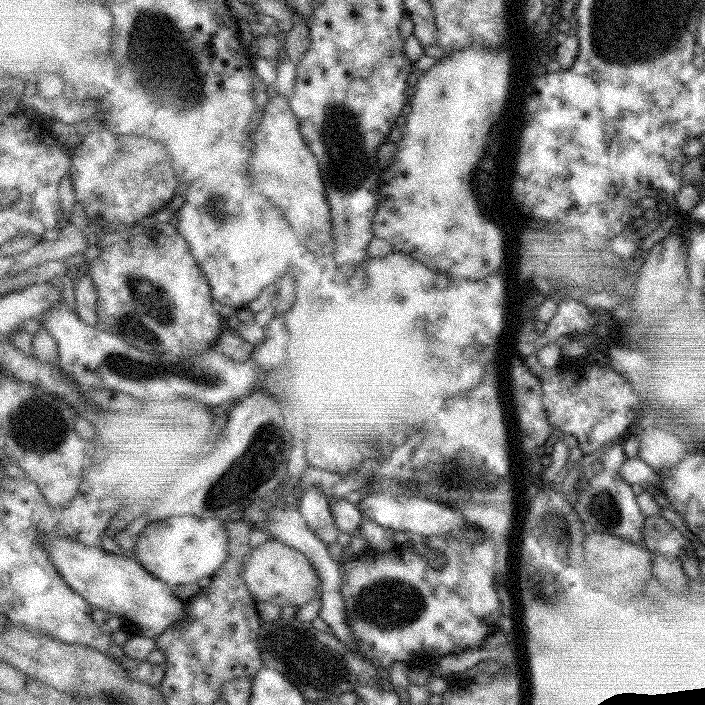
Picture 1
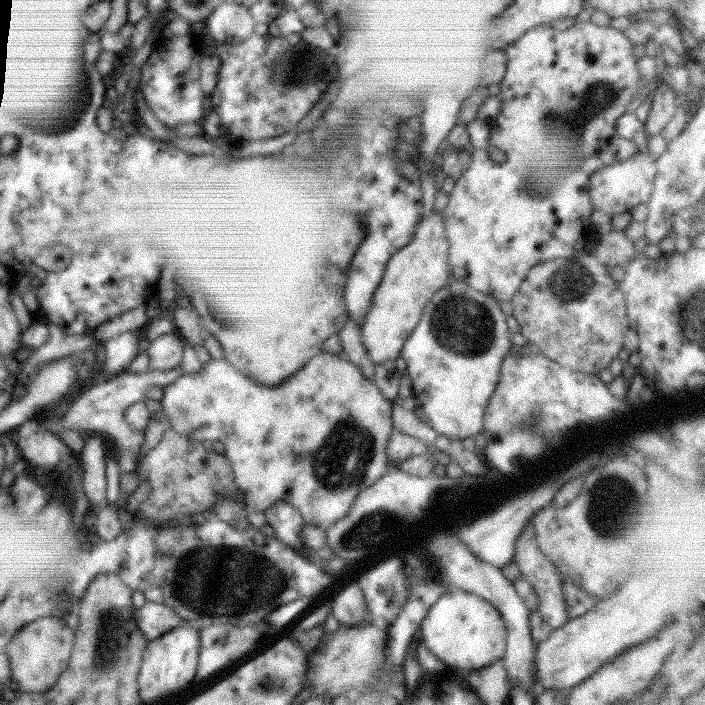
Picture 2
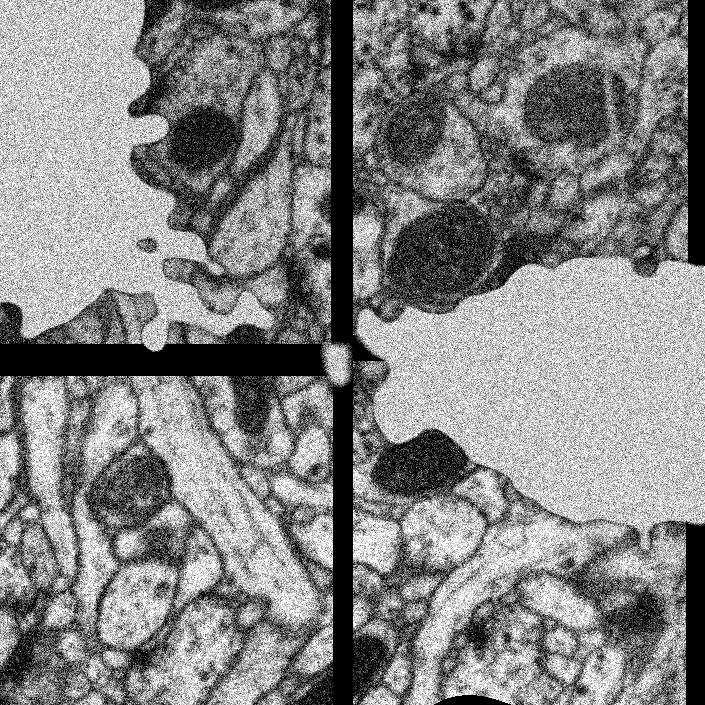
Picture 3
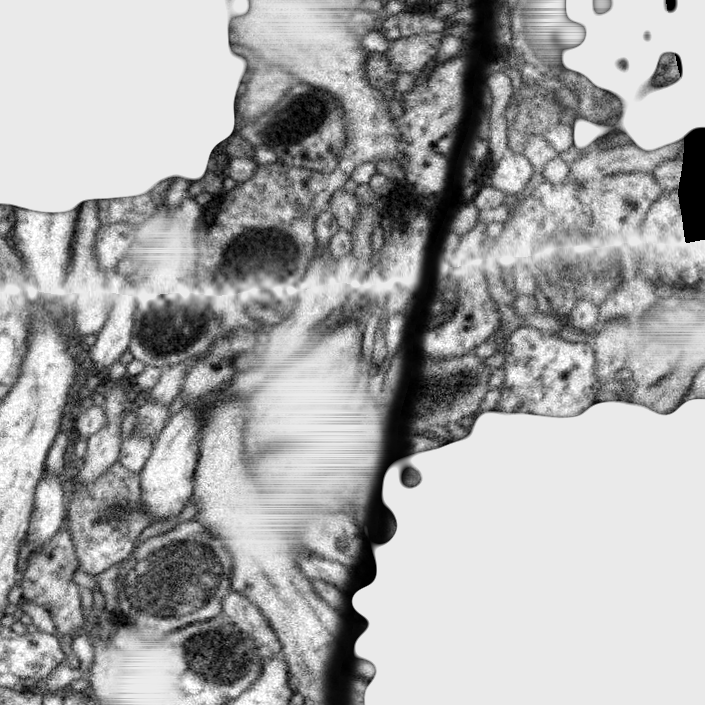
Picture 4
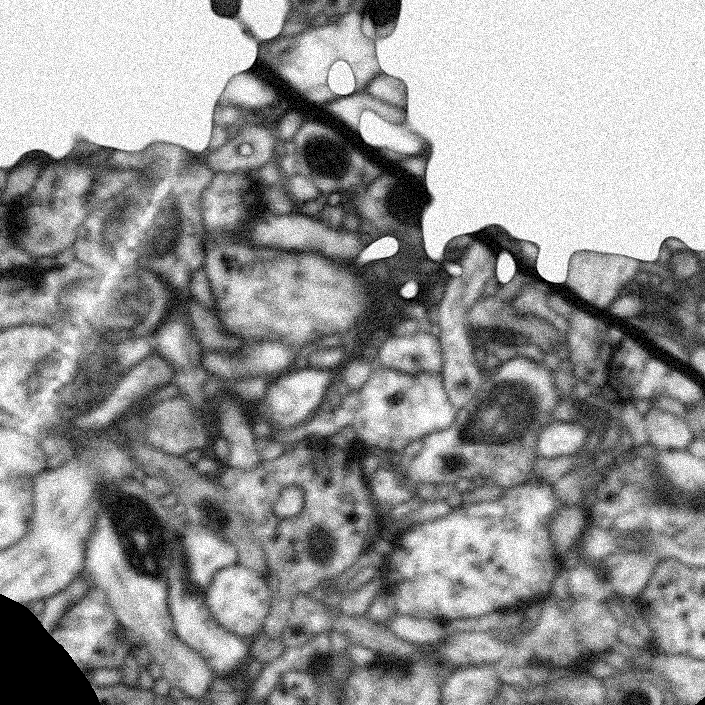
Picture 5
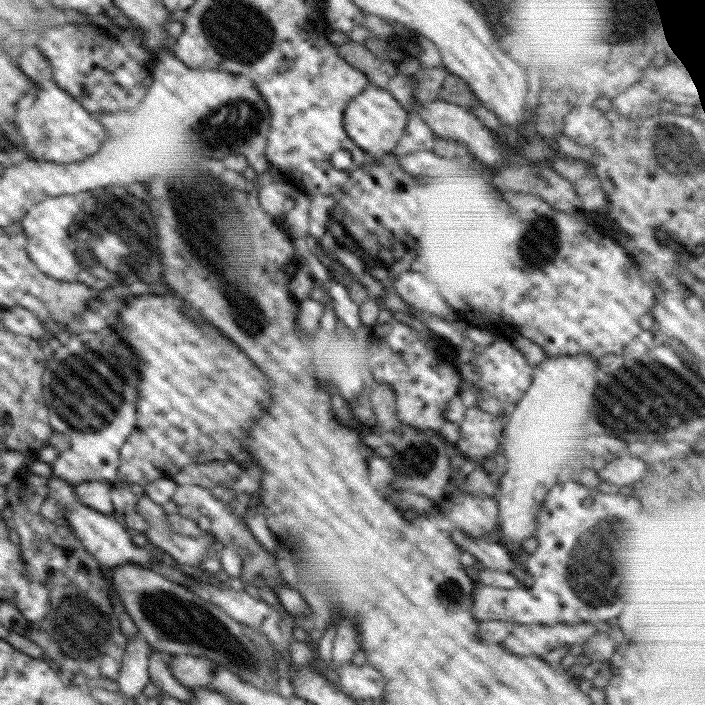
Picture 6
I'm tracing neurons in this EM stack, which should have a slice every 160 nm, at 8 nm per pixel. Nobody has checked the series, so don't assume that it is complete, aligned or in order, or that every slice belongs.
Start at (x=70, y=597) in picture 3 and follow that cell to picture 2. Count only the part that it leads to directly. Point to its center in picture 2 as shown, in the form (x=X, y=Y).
(x=153, y=619)

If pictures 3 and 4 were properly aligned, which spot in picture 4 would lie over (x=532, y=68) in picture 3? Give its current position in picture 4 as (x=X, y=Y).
(x=530, y=218)

